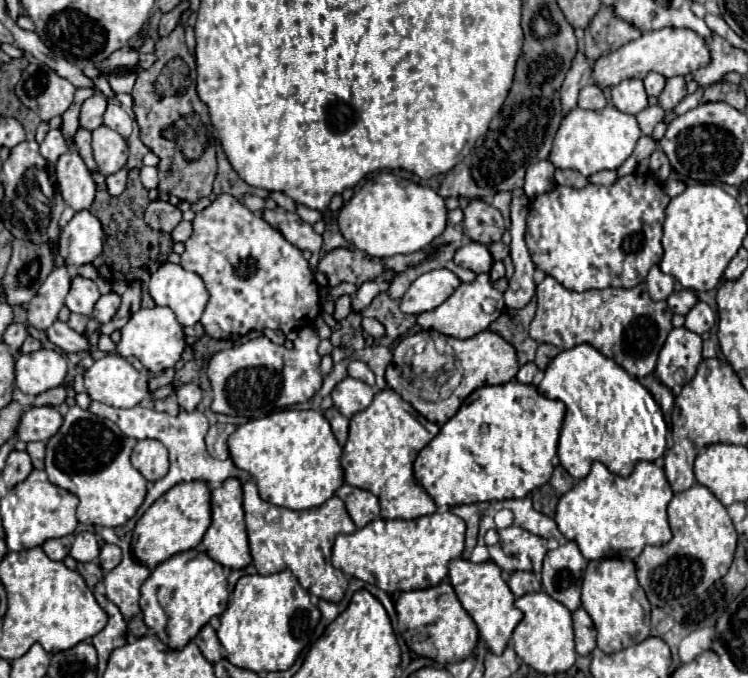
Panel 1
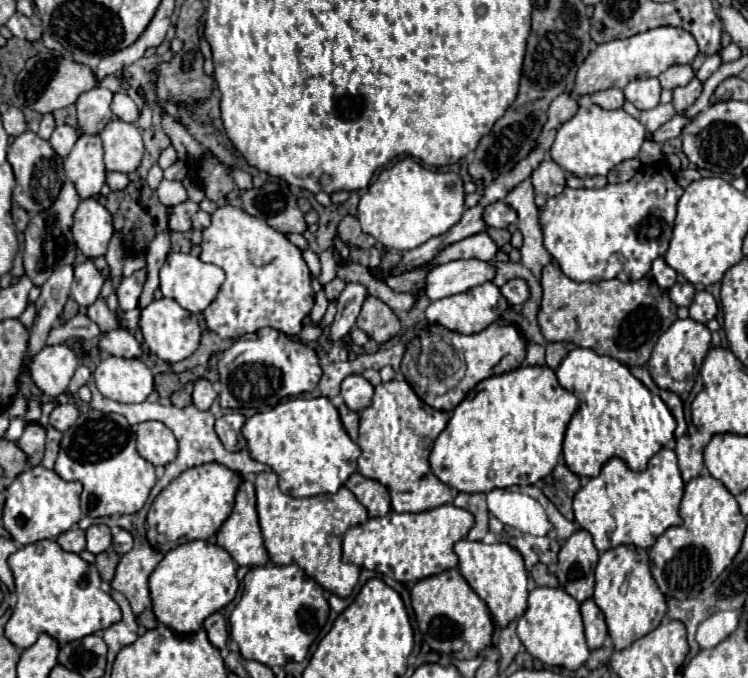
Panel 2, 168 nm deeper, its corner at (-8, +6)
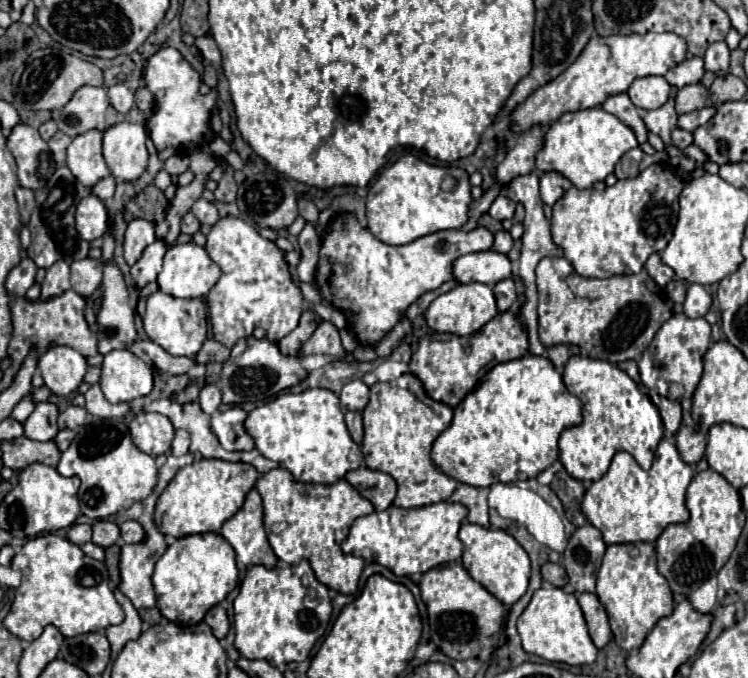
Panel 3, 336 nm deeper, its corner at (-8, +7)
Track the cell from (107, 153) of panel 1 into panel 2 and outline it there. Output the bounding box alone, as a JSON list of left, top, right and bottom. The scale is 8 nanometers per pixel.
[99,119,145,173]

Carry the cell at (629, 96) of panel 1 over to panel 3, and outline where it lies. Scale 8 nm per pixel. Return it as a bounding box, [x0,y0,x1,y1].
[627,76,671,110]

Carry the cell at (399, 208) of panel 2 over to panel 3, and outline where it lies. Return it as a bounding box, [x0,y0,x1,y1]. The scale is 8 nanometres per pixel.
[367,154,471,246]

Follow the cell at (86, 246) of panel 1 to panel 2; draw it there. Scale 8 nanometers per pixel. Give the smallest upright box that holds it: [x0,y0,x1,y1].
[73,197,113,257]

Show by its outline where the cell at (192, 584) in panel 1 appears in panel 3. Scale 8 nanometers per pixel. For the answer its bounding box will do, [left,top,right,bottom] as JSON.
[153,532,239,640]

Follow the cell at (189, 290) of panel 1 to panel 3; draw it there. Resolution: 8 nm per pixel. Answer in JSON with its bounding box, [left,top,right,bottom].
[157,242,221,298]

